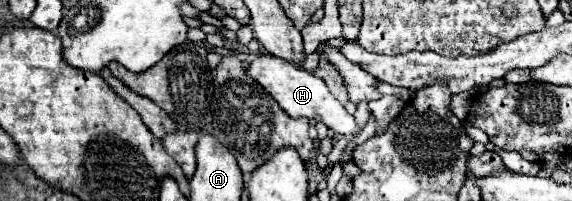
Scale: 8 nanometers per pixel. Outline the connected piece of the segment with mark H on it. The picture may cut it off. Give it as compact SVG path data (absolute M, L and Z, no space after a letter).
M259 56L255 58L247 68L247 74L257 80L273 98L275 102L283 108L283 112L287 112L291 118L309 118L309 120L321 120L327 128L335 130L337 134L351 134L357 130L357 124L355 124L355 118L351 114L347 114L345 106L335 100L331 96L331 92L327 90L325 82L317 76L313 76L311 72L307 70L301 70L297 68L295 64L291 62L285 62L285 60L279 60L279 58L273 58L273 56Z

